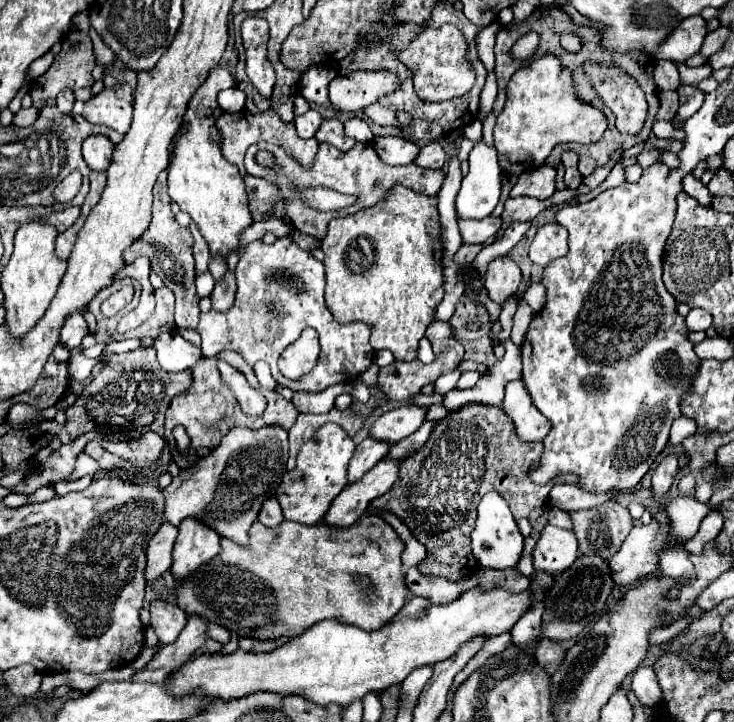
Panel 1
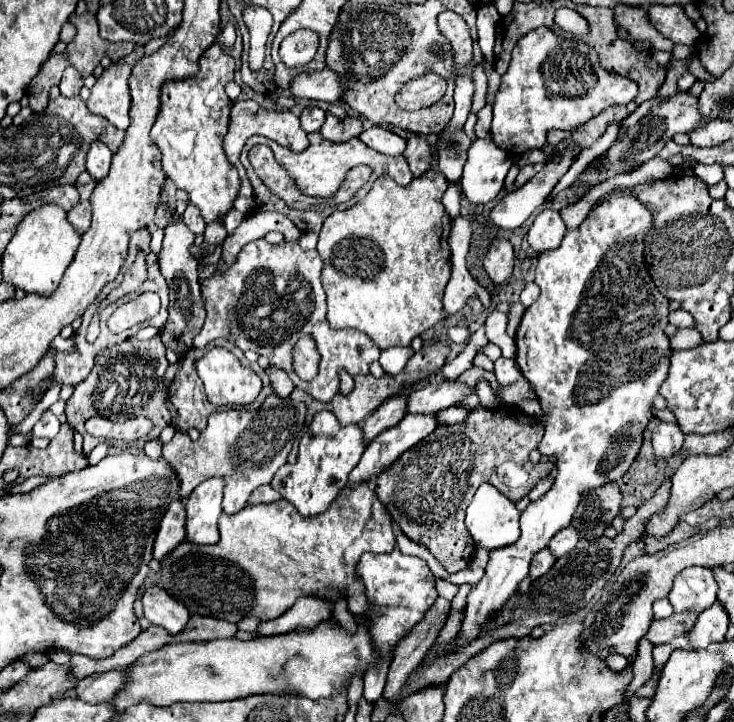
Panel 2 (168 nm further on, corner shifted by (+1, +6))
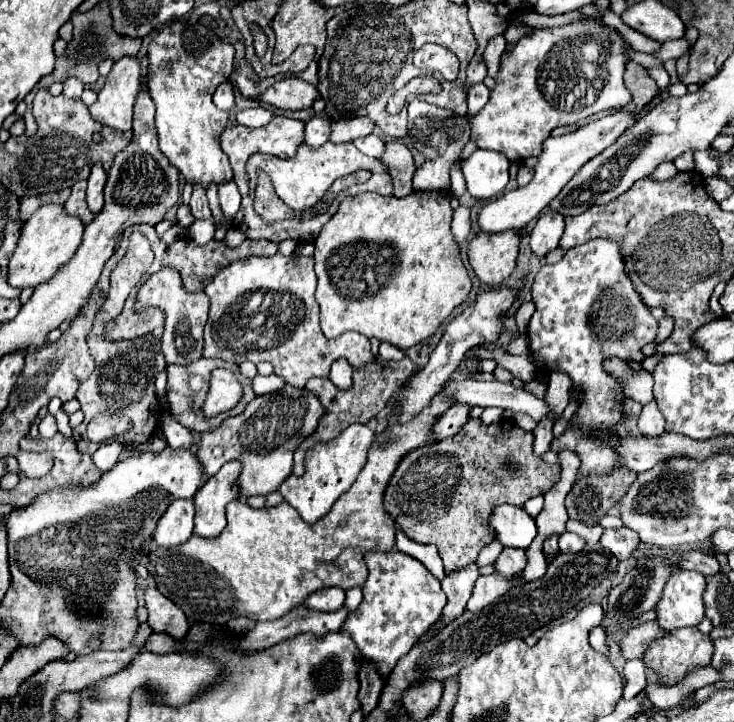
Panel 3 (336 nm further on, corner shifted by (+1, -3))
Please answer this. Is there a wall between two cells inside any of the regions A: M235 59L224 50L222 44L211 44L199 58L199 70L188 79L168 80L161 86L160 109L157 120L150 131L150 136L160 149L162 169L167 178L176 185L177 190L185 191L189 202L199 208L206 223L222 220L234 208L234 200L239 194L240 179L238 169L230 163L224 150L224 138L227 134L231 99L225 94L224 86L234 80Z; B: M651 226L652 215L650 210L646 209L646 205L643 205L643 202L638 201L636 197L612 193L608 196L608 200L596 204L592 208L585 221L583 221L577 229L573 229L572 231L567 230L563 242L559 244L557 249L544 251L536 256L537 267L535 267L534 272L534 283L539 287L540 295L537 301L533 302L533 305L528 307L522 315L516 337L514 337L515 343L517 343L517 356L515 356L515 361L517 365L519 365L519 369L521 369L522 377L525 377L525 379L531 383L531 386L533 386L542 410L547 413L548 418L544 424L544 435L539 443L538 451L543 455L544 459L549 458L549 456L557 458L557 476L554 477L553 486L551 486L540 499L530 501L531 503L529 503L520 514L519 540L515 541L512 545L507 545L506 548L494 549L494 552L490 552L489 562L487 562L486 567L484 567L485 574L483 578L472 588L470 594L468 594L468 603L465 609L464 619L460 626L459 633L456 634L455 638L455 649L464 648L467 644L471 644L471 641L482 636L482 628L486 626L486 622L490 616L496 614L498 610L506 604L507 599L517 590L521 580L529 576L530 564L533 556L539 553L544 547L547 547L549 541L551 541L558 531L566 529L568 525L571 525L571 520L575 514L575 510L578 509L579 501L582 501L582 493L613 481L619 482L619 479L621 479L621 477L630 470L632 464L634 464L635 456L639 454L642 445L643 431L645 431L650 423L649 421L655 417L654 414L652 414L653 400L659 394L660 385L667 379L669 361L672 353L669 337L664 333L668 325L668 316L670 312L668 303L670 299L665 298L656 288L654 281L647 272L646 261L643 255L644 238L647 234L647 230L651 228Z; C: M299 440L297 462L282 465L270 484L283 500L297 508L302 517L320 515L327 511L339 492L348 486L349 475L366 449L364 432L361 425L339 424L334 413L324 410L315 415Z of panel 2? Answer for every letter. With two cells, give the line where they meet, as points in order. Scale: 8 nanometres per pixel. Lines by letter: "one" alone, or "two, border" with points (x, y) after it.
A: one
B: one
C: one

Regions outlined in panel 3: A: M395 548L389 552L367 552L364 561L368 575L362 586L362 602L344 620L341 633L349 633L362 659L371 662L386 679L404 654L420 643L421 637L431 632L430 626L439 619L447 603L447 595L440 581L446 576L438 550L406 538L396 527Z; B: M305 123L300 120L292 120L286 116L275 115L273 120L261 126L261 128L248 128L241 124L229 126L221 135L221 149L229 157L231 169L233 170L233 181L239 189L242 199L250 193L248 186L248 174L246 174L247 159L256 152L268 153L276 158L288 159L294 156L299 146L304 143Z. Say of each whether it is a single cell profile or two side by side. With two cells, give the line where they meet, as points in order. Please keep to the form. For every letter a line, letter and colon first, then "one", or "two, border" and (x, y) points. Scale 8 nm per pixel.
A: two, border (395, 548), (418, 559), (440, 580)
B: one

